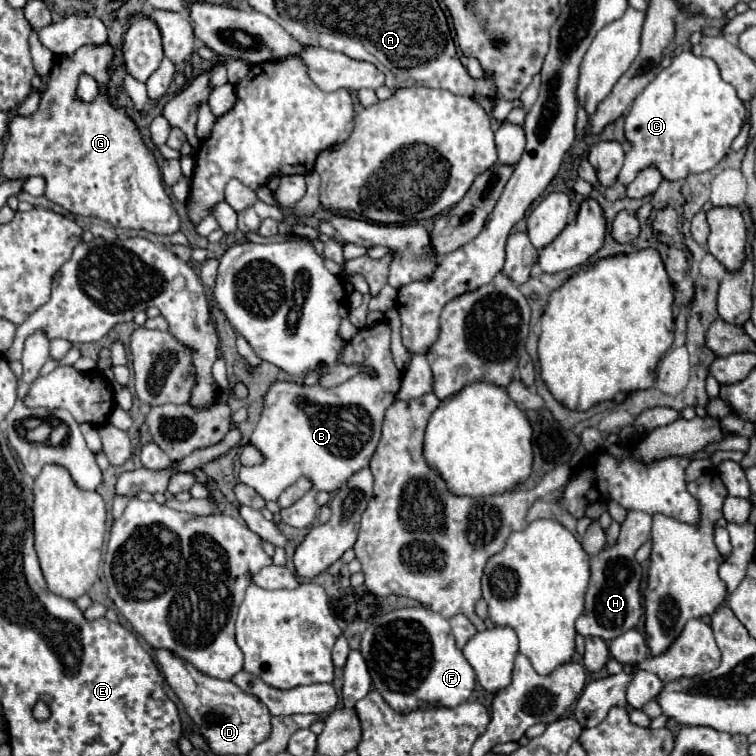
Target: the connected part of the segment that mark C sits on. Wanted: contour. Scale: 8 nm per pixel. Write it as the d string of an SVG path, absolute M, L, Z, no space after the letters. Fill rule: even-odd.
M682 51L672 59L670 67L662 69L658 77L650 85L646 85L646 89L634 99L626 115L624 137L630 143L630 151L626 153L618 181L622 185L630 185L646 167L656 167L668 181L686 179L690 173L710 171L730 151L730 143L742 129L744 115L744 103L738 99L736 89L720 77L718 65L708 57L696 57L692 51Z

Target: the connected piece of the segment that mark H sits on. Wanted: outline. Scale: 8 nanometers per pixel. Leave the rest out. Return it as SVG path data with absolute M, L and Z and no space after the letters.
M628 511L616 545L600 551L598 555L590 559L592 577L590 577L590 585L586 593L586 609L582 617L576 621L576 631L580 635L612 641L620 633L626 633L628 629L636 627L642 615L642 599L638 591L642 569L636 563L634 553L648 539L650 527L652 527L652 515L644 511Z

